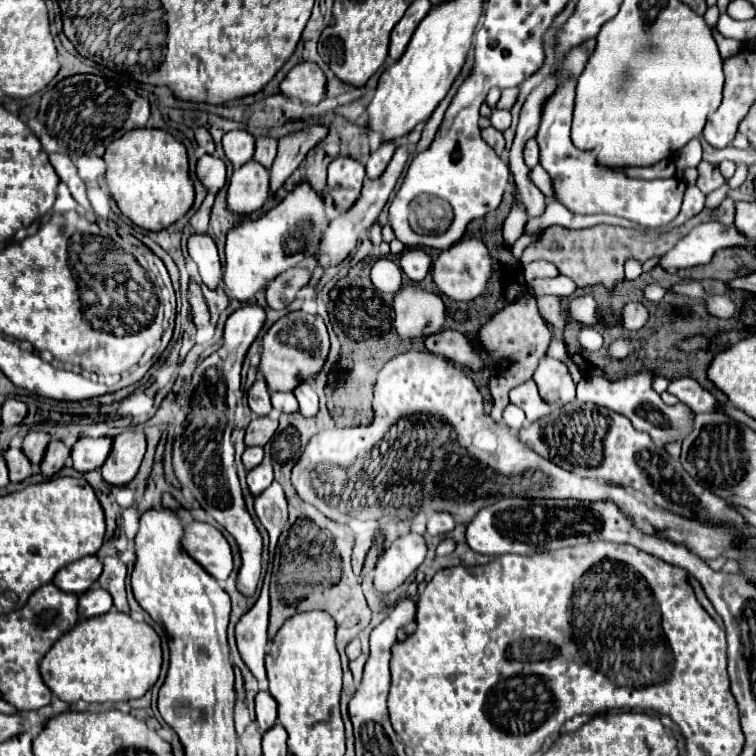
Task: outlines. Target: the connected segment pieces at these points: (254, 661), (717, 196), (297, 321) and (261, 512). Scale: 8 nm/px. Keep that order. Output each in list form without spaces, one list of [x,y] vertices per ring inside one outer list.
[[[263,588],[255,606],[235,626],[235,638],[241,658],[257,678],[261,690],[267,690],[265,674],[267,624],[269,624],[269,592],[267,588]]]
[[[721,186],[717,192],[711,192],[705,200],[705,208],[717,208],[725,200],[727,192],[729,192],[729,186]]]
[[[301,310],[289,312],[281,320],[277,320],[267,334],[263,336],[263,356],[261,356],[261,372],[271,390],[277,392],[293,392],[301,382],[313,380],[319,376],[327,354],[329,354],[329,334],[323,318],[305,314]]]
[[[273,482],[267,492],[255,498],[255,514],[269,532],[269,550],[275,550],[277,538],[287,522],[287,500],[283,488],[277,482]]]

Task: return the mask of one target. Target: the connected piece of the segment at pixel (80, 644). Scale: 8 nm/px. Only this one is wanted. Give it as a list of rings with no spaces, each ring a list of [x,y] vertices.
[[[121,612],[87,618],[69,630],[41,660],[41,676],[47,688],[63,702],[121,702],[141,698],[159,678],[161,640],[145,622],[133,622]]]

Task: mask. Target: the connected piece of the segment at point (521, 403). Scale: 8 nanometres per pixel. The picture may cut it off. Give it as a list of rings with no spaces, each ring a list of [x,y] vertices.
[[[533,380],[513,388],[509,392],[509,398],[515,406],[519,406],[525,416],[527,416],[527,422],[535,422],[539,420],[541,416],[547,416],[551,412],[549,404],[545,404],[545,400],[539,396],[539,390],[537,390],[537,384]]]

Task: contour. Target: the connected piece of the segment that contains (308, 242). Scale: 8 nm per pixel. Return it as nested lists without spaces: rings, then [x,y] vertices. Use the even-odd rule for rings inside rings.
[[[299,184],[283,202],[257,220],[243,218],[237,228],[227,234],[225,246],[225,272],[223,284],[233,300],[247,302],[259,290],[263,290],[281,272],[303,264],[317,252],[321,232],[327,224],[325,200],[315,192],[309,192],[307,184]]]

